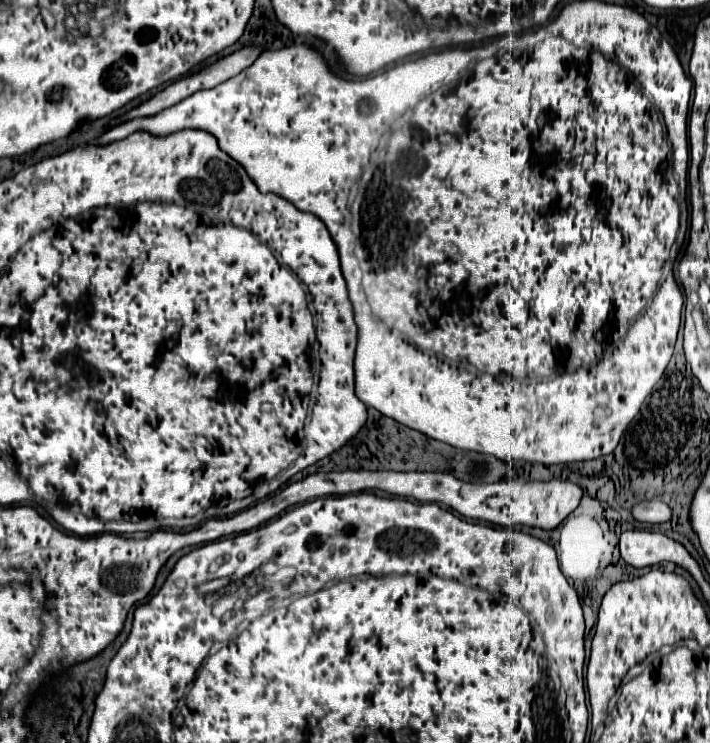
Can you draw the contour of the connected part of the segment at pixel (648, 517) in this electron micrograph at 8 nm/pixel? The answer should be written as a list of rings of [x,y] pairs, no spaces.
[[[642,501],[636,503],[632,509],[632,515],[638,521],[646,521],[646,523],[662,523],[668,521],[672,517],[672,511],[666,503],[662,501]]]

